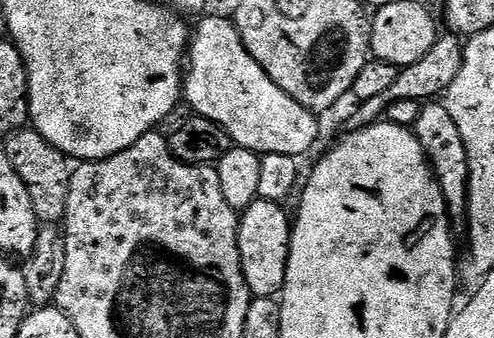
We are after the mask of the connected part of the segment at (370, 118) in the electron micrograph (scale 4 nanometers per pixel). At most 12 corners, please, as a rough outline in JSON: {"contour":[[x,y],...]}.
{"contour":[[437,37],[418,64],[374,100],[359,103],[349,131],[381,121],[392,102],[423,103],[462,72],[465,43]]}

